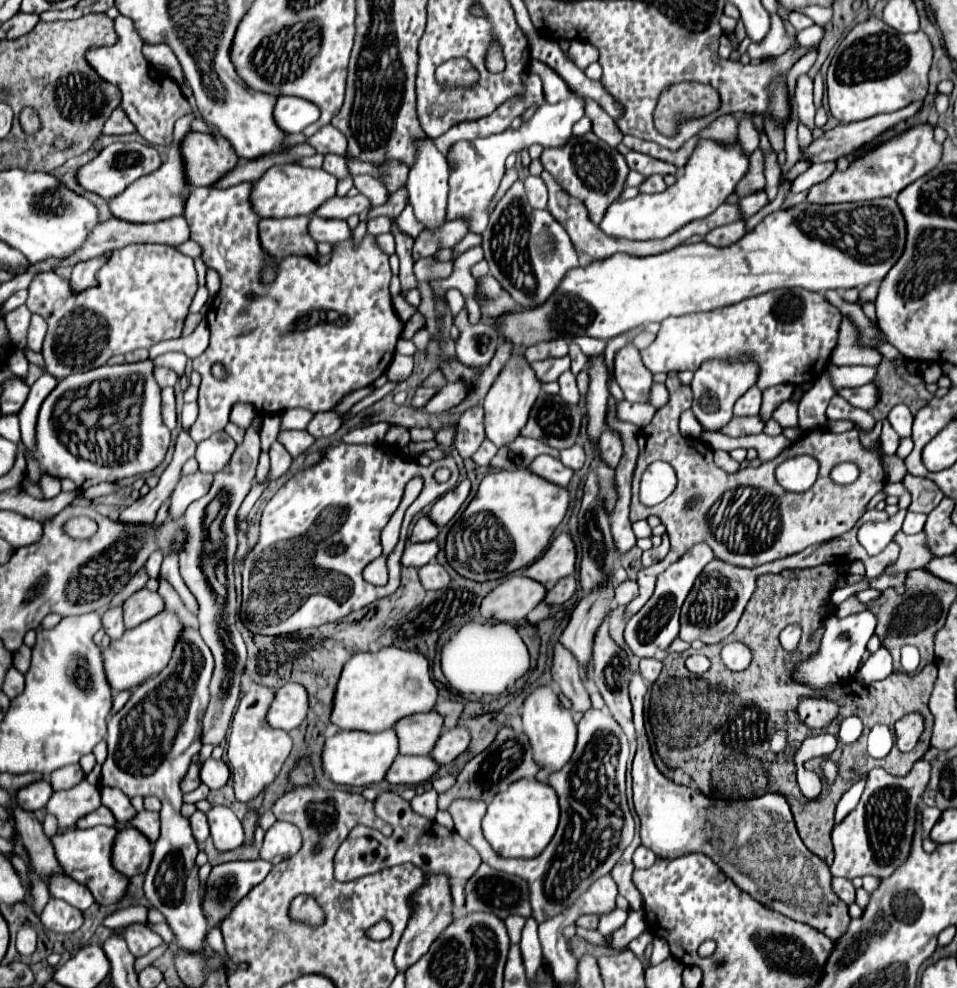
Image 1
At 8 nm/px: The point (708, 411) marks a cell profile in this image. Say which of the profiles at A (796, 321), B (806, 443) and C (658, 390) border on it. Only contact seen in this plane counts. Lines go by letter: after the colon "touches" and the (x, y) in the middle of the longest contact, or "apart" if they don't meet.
A: touches (734, 363)
B: touches (692, 396)
C: apart

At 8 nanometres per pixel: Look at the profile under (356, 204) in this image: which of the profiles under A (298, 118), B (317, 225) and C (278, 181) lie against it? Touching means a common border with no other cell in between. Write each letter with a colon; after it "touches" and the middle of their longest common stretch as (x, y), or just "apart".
A: apart
B: touches (328, 218)
C: touches (323, 203)

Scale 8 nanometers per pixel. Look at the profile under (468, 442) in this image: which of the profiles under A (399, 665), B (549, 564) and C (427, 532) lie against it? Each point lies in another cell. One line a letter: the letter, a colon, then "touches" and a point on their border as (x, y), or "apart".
A: apart
B: apart
C: apart

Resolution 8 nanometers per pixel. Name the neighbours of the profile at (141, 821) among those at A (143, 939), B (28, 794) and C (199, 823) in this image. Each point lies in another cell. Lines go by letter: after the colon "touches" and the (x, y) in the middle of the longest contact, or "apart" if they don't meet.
A: apart
B: apart
C: apart

